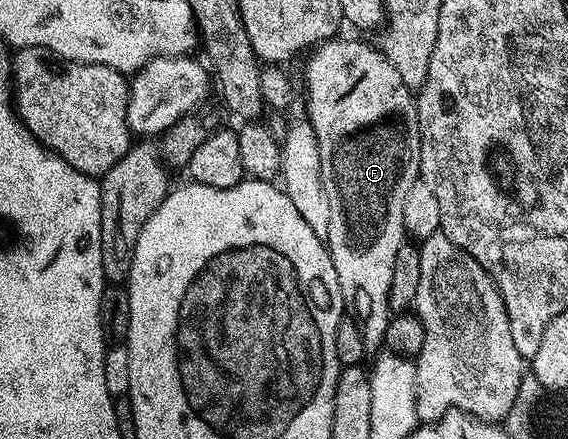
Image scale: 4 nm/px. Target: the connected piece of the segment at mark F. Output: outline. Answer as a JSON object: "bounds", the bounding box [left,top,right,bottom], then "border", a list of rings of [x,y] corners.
{"bounds":[305,36,421,352],"border":[[[336,36],[330,42],[324,42],[314,51],[315,54],[307,62],[307,111],[305,117],[310,122],[313,132],[317,136],[319,155],[321,156],[321,180],[323,191],[329,200],[329,232],[325,239],[327,250],[333,260],[333,268],[337,272],[337,284],[343,293],[343,301],[349,307],[350,313],[363,330],[365,348],[368,352],[375,352],[384,345],[383,337],[387,325],[392,318],[389,308],[389,283],[393,281],[393,259],[397,257],[397,248],[405,244],[405,231],[401,208],[405,208],[405,195],[413,184],[420,181],[419,157],[421,156],[421,136],[419,135],[419,107],[412,87],[405,84],[401,72],[383,55],[383,51],[374,45],[366,46],[355,38]]]}

